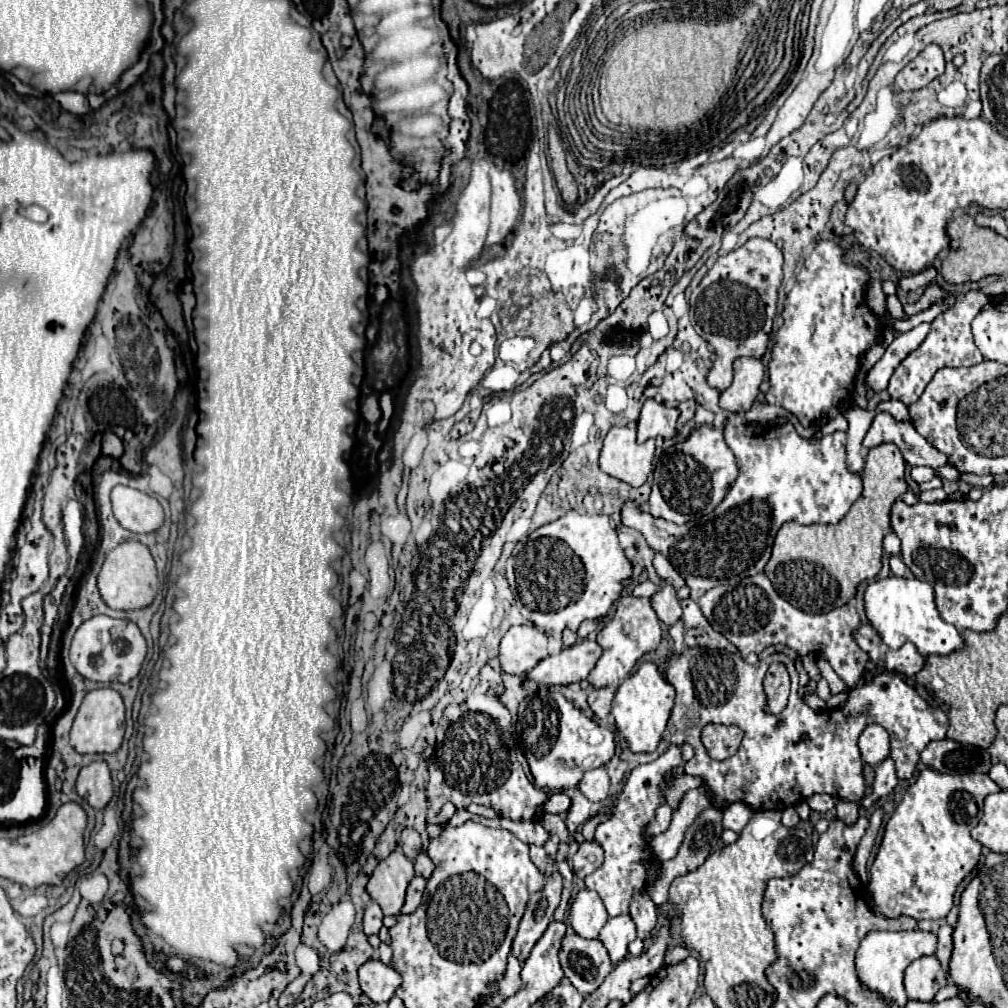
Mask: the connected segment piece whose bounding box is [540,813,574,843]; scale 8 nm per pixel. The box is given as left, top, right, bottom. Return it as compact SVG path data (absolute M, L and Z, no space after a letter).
M546 813L540 823L542 823L542 827L550 835L558 837L558 841L562 841L562 843L572 843L574 841L574 837L570 835L570 831L566 829L566 823L564 823L564 817L562 815L550 815L550 813Z

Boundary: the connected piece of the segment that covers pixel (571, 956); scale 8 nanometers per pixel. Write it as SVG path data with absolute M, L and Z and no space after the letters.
M580 935L564 937L560 965L564 969L564 977L568 977L582 995L594 993L612 971L612 961L604 945L598 939L588 941Z

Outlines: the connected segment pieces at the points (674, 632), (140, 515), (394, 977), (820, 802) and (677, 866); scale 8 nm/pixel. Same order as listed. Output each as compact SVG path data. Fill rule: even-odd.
M678 621L676 625L669 628L669 634L674 639L674 655L680 655L685 649L684 646L684 627L682 621Z
M118 485L112 489L116 521L132 533L154 533L164 523L164 511L156 497Z
M376 959L366 961L358 969L358 977L360 977L360 989L374 1003L388 1003L402 983L400 973L396 973L390 965L384 965L382 961Z
M822 793L822 795L812 795L812 797L808 799L808 805L810 805L812 811L826 813L828 809L832 809L832 807L836 805L836 799L834 799L832 795L826 795L826 793Z
M714 807L704 809L704 813L700 813L700 817L696 817L696 821L688 827L688 831L686 831L686 835L684 835L684 841L682 841L682 845L680 845L680 849L678 849L678 855L676 855L672 861L660 863L658 869L656 869L654 881L648 883L648 889L646 889L646 891L648 891L648 895L652 897L652 901L654 901L658 907L664 905L664 903L670 903L670 901L668 901L668 889L670 889L670 883L672 883L676 877L680 877L680 875L684 875L684 873L692 873L692 869L698 869L698 867L712 855L712 851L718 849L718 845L720 845L720 835L722 835L722 813L720 813L718 809L714 809Z

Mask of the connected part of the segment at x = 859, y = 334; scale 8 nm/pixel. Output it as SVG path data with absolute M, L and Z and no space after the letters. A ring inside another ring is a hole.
M818 241L814 251L806 257L802 269L798 271L796 285L786 295L782 311L784 323L780 327L778 341L772 349L772 359L768 363L770 391L766 393L766 401L794 413L806 427L822 419L832 407L838 407L842 401L850 399L860 359L874 343L880 341L882 323L864 301L864 291L870 279L872 277L866 267L844 259L844 249L836 241Z

